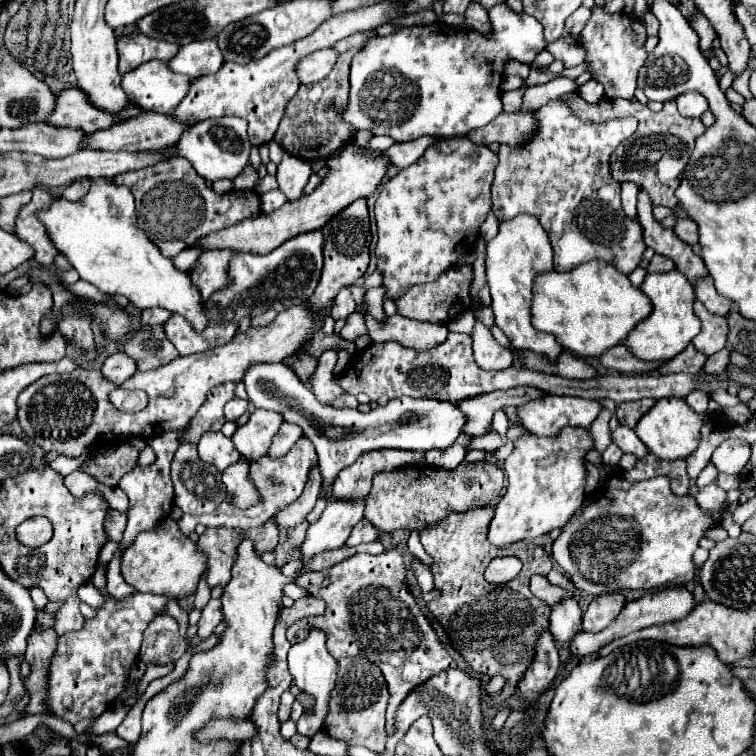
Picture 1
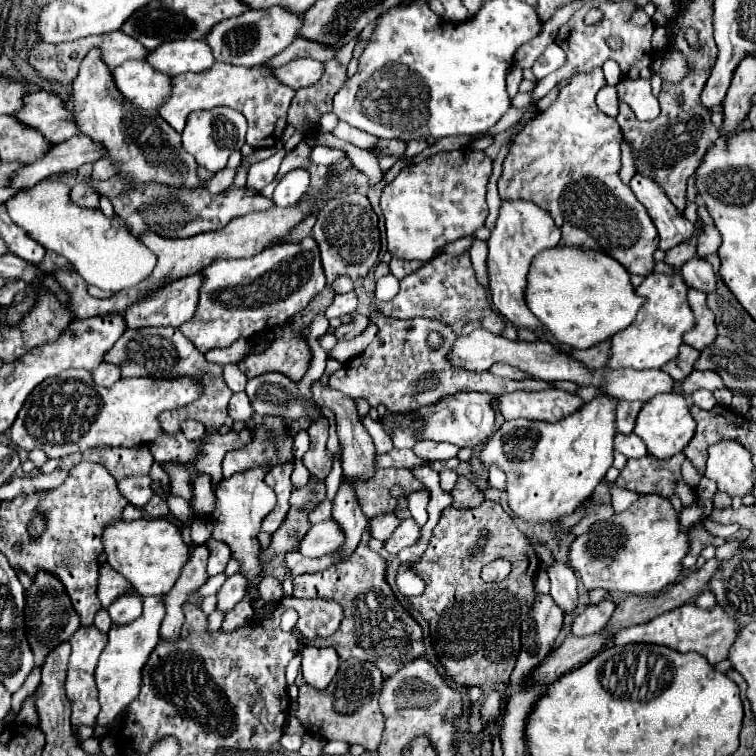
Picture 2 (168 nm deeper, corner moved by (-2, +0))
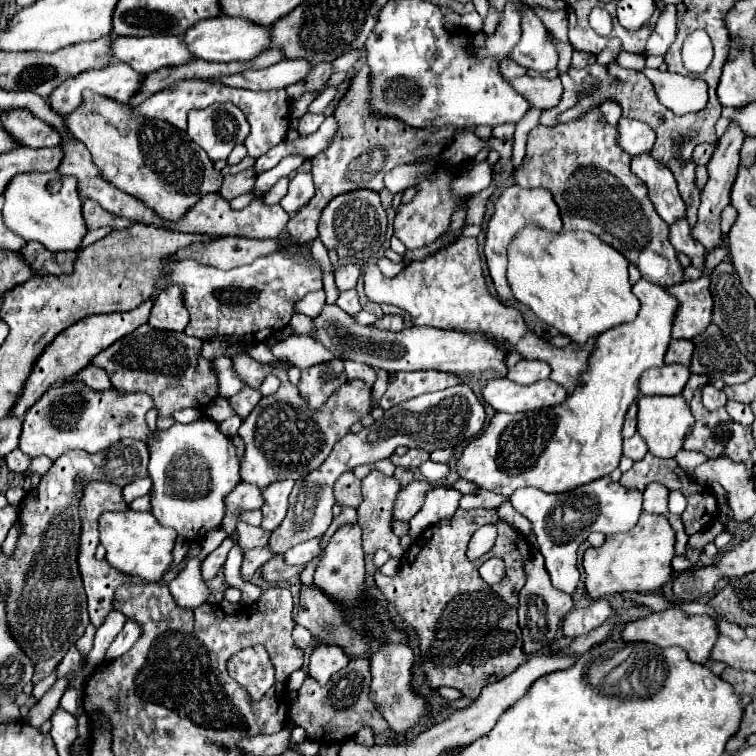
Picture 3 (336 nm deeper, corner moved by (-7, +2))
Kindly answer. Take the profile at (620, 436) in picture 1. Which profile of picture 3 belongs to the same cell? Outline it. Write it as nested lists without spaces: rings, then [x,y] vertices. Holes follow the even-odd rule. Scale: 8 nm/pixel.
[[[634,434],[632,438],[624,440],[624,456],[632,458],[632,460],[640,460],[640,458],[644,458],[646,452],[648,452],[648,448],[640,434]]]

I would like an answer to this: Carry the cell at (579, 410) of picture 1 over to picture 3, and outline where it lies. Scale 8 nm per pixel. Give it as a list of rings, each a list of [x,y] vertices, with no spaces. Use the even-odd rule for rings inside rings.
[[[502,376],[492,378],[484,384],[482,398],[496,412],[526,412],[564,402],[566,390],[552,380],[540,380],[530,386],[520,386]]]

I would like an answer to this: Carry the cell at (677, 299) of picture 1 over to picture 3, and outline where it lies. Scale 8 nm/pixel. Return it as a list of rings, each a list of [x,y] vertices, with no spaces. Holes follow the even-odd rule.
[[[640,278],[632,286],[632,292],[640,300],[640,312],[636,320],[610,328],[608,332],[602,332],[596,338],[592,356],[588,360],[588,368],[584,374],[580,374],[574,392],[568,394],[568,400],[564,400],[564,404],[552,408],[540,408],[536,412],[520,412],[520,414],[496,412],[488,420],[488,426],[462,448],[456,462],[456,472],[460,478],[476,484],[478,488],[490,486],[490,476],[500,476],[500,484],[494,486],[536,486],[544,492],[568,492],[600,476],[608,476],[614,468],[618,468],[622,458],[620,430],[624,414],[640,394],[638,380],[642,372],[664,364],[664,354],[668,350],[670,330],[678,308],[678,302],[662,286],[652,284],[644,278]]]

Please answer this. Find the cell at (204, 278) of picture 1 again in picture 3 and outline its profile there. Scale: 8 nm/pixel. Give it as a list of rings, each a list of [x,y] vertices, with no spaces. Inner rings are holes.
[[[170,286],[158,294],[154,300],[154,308],[150,312],[148,324],[160,330],[182,332],[188,326],[188,310],[182,302],[182,290],[178,286]]]

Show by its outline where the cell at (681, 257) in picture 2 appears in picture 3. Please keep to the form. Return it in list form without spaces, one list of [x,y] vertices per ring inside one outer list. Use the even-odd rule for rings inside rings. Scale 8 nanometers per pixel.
[[[730,124],[728,132],[718,140],[718,148],[716,148],[712,160],[708,162],[710,178],[708,178],[708,184],[704,186],[704,190],[702,190],[702,204],[700,204],[700,210],[698,210],[698,224],[692,228],[692,236],[706,250],[712,250],[712,248],[718,248],[720,244],[724,244],[724,236],[720,232],[720,212],[730,204],[730,190],[732,190],[734,180],[736,180],[742,142],[744,142],[744,132],[736,124]]]

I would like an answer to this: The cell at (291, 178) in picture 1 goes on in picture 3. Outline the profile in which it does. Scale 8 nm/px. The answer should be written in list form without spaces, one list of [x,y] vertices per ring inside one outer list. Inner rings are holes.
[[[298,172],[296,176],[290,178],[288,194],[280,200],[280,206],[282,206],[288,214],[294,214],[294,212],[298,212],[302,206],[306,206],[312,196],[314,196],[312,174],[310,174],[310,172]]]

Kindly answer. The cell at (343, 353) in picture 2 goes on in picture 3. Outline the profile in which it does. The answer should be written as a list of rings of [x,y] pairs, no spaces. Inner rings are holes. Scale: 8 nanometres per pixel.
[[[294,334],[276,342],[276,346],[272,348],[272,354],[300,370],[310,368],[312,364],[334,360],[334,354],[326,350],[322,344],[318,344],[316,340],[308,336],[294,336]]]

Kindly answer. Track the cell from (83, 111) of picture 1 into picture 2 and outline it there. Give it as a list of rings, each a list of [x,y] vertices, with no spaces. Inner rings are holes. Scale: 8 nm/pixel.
[[[37,90],[25,98],[25,108],[15,114],[23,124],[41,130],[41,134],[59,144],[79,134],[79,126],[75,126],[75,114],[67,108],[63,98],[55,92]]]

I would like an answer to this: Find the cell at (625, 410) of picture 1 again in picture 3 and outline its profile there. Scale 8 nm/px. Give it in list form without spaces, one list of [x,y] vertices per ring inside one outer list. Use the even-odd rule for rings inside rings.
[[[632,404],[626,412],[626,420],[624,420],[624,428],[622,428],[622,436],[630,438],[636,434],[636,404]]]

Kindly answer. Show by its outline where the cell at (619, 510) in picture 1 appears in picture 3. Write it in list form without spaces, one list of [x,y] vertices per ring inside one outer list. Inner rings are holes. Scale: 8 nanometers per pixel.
[[[642,512],[638,524],[626,532],[608,536],[604,546],[588,548],[582,558],[582,566],[586,572],[584,588],[592,600],[600,600],[604,596],[628,592],[654,592],[662,588],[670,576],[670,562],[674,558],[674,530],[666,516],[646,514]]]

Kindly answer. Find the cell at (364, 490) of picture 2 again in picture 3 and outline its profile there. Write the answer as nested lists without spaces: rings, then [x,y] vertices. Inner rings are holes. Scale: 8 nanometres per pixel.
[[[352,472],[342,474],[334,484],[334,498],[336,498],[336,504],[340,504],[340,506],[358,508],[362,502],[360,480]]]

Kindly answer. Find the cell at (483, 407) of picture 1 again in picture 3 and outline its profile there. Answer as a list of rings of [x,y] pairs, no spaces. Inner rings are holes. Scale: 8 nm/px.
[[[458,384],[448,390],[440,392],[430,392],[416,396],[408,402],[396,404],[390,410],[384,412],[380,420],[364,428],[360,434],[346,434],[328,460],[316,470],[310,472],[306,478],[296,480],[296,486],[290,494],[290,508],[284,518],[284,522],[272,532],[272,538],[268,542],[268,547],[276,554],[284,554],[292,546],[322,536],[330,522],[332,522],[332,506],[334,506],[334,482],[348,470],[360,466],[360,464],[370,464],[378,462],[384,458],[390,458],[392,452],[398,446],[408,446],[408,448],[424,448],[428,452],[434,452],[438,448],[456,448],[462,442],[472,440],[482,430],[486,412],[482,402],[476,398],[470,386]]]

